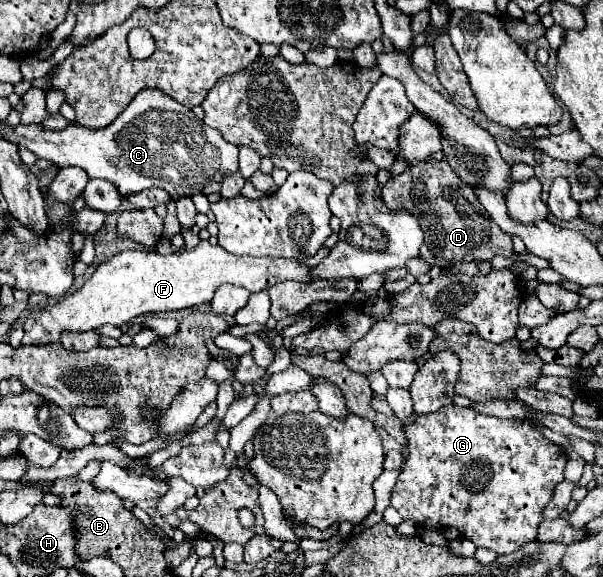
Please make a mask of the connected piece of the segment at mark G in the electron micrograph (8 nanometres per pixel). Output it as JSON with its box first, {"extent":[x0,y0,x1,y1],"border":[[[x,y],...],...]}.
{"extent":[391,405,565,555],"border":[[[447,405],[437,413],[419,417],[407,427],[409,457],[393,487],[391,505],[403,519],[411,519],[425,529],[455,527],[477,547],[507,555],[537,539],[543,509],[553,499],[555,487],[563,481],[565,453],[559,445],[545,439],[537,429],[513,419],[479,415],[469,407]]]}

